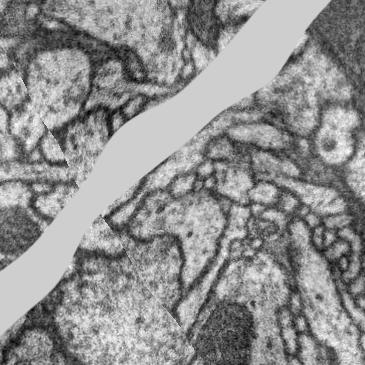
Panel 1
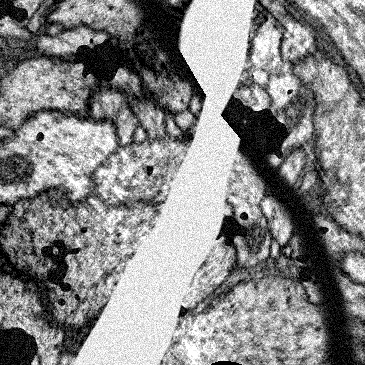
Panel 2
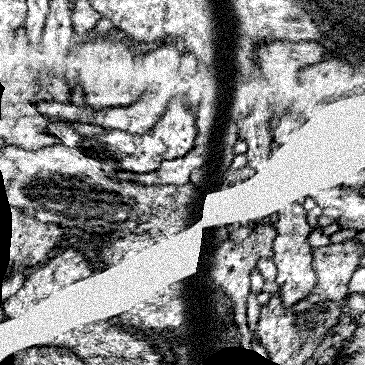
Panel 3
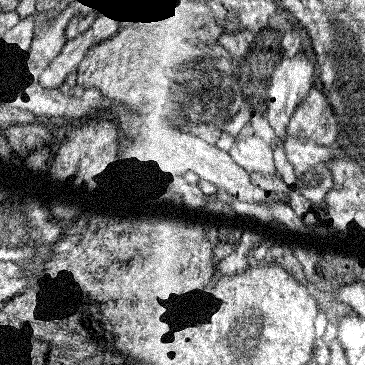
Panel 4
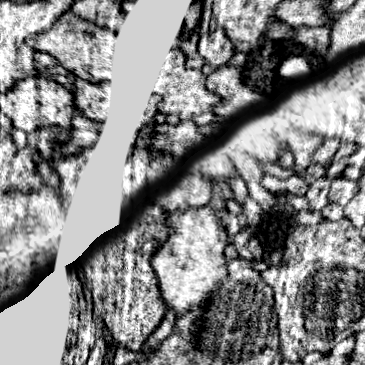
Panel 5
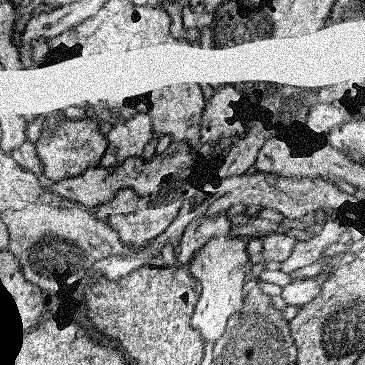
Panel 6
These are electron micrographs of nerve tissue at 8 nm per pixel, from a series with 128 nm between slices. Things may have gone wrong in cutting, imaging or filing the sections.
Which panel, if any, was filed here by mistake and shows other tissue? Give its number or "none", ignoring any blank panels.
none

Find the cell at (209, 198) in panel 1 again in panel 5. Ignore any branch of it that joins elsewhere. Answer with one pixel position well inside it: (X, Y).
(194, 266)

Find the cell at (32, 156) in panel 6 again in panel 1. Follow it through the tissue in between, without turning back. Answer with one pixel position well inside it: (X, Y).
(11, 90)

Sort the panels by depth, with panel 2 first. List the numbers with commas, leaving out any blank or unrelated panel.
2, 4, 1, 3, 6, 5

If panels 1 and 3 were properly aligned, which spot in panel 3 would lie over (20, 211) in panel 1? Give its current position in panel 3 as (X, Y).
(64, 172)

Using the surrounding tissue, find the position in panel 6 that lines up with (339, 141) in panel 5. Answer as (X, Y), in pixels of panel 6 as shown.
(311, 183)

